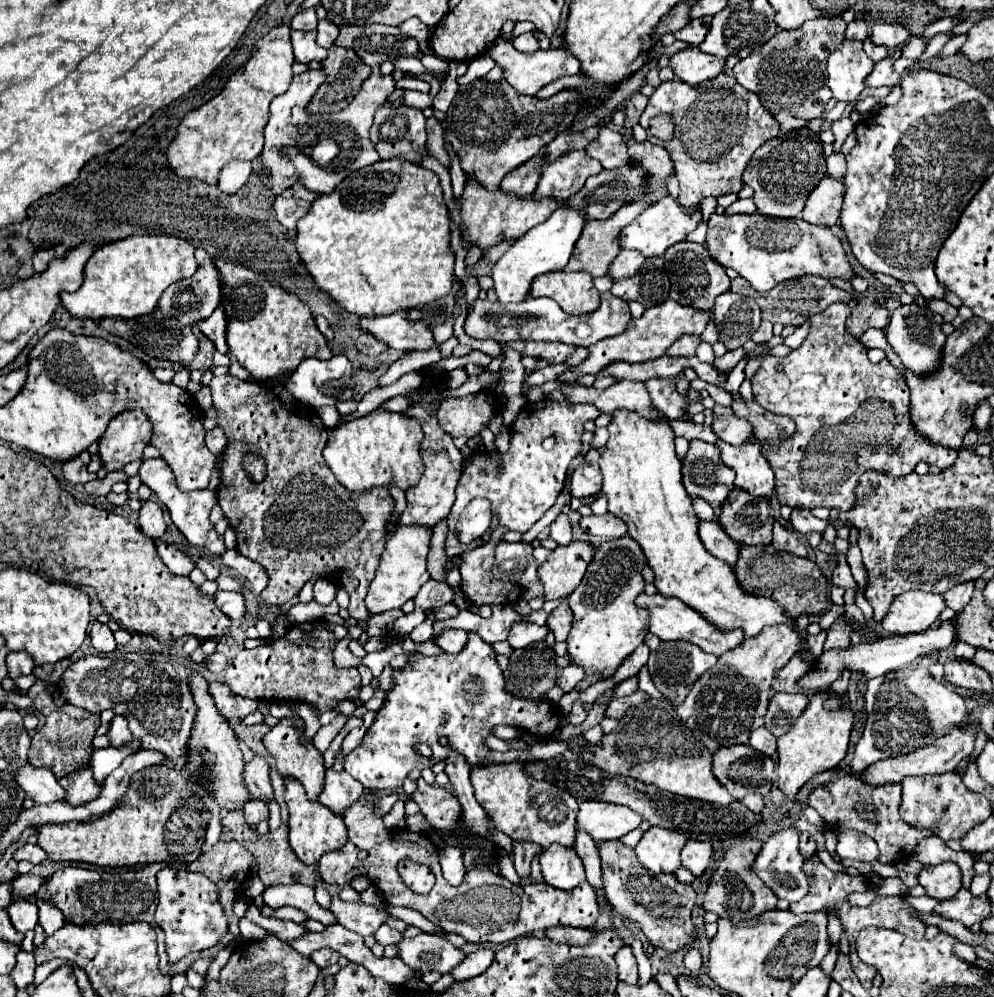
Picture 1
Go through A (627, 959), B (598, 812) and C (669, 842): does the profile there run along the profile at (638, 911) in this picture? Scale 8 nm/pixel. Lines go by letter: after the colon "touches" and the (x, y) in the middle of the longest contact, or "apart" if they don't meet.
A: apart
B: touches (607, 840)
C: touches (646, 867)

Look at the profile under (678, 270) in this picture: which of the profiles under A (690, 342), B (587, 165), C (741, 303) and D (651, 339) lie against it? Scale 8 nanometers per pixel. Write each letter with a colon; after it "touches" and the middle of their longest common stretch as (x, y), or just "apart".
A: apart
B: apart
C: touches (717, 297)
D: touches (689, 305)

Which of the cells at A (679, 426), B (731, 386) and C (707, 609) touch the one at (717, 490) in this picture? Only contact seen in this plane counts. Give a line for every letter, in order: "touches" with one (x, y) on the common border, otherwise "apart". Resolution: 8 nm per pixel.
A: touches (702, 440)
B: apart
C: touches (682, 481)

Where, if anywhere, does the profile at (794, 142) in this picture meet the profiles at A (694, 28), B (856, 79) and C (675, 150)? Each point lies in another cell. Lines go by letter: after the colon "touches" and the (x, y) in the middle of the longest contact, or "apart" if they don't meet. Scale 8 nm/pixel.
A: apart
B: apart
C: touches (752, 156)

